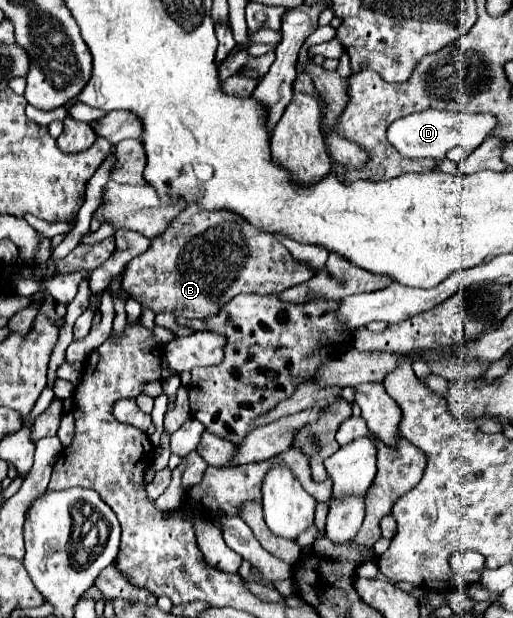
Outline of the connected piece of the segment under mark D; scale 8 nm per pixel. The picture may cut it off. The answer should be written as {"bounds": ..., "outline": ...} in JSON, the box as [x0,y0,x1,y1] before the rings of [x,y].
{"bounds":[387,111,497,159],"outline":[[[423,111],[423,113],[411,113],[403,119],[397,119],[387,127],[387,141],[409,159],[425,159],[435,157],[443,159],[445,153],[457,145],[463,145],[467,149],[477,149],[495,129],[497,119],[489,113],[461,113],[461,111]]]}

